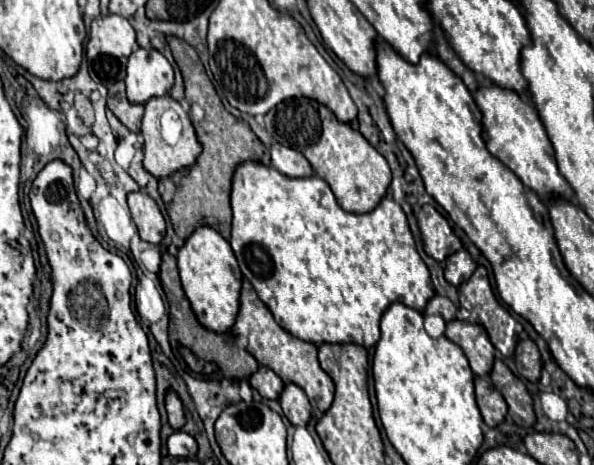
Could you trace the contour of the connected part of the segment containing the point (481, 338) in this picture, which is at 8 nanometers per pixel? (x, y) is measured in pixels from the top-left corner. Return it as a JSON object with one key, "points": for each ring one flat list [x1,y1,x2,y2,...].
{"points":[[450,320,446,322,446,338,456,342,476,376,486,376,492,368,494,360,494,346,480,324,470,324,466,320]]}

